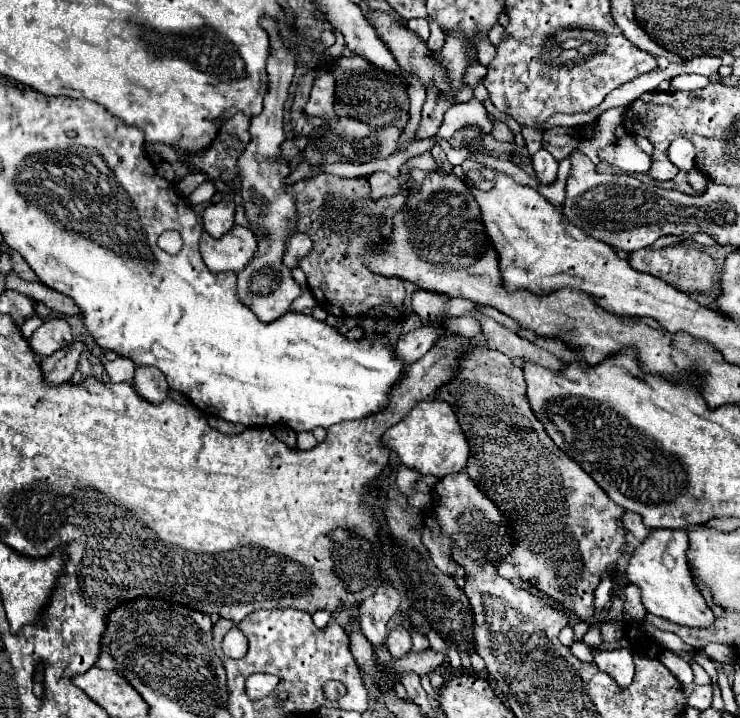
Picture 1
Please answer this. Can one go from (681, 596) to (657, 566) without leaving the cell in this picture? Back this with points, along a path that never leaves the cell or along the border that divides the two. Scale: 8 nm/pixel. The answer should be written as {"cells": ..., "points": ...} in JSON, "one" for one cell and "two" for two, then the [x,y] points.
{"cells":"one","points":[[663,585]]}

